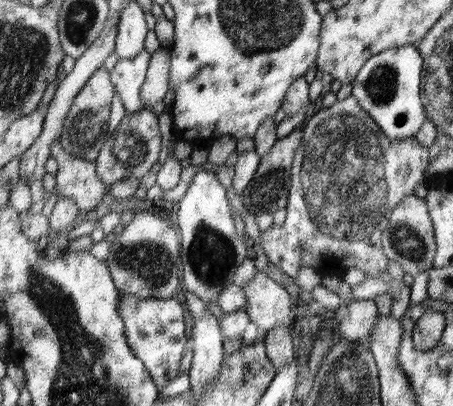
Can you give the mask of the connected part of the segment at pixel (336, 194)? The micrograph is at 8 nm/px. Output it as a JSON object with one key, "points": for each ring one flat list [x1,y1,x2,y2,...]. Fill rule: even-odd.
{"points":[[353,96,337,100,330,107,322,106,301,128,301,141,295,149,289,170,290,189,284,225,273,224,261,232,260,244,257,245,275,267,281,268,294,280,301,268,307,266,323,276,334,274,340,277,351,267,356,267,373,278,378,271,388,267,382,233,388,227,395,206,405,195,414,193,413,189,421,183,429,159,429,148,419,144,415,137,389,139]]}

